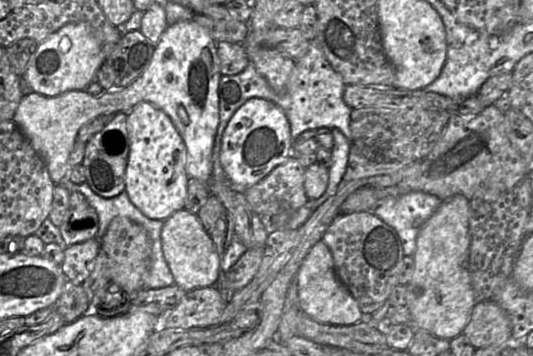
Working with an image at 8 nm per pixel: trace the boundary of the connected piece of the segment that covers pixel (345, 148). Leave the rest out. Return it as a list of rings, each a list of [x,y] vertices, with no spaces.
[[[333,128],[334,145],[331,149],[332,164],[329,167],[329,181],[325,193],[318,199],[309,200],[312,208],[315,210],[322,205],[329,197],[337,192],[337,188],[346,172],[349,154],[351,150],[350,141],[343,135],[339,129]]]

